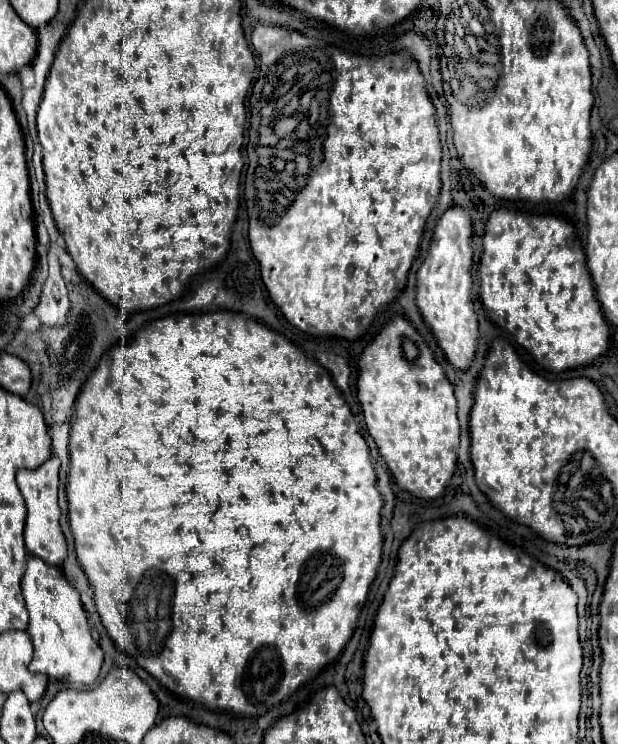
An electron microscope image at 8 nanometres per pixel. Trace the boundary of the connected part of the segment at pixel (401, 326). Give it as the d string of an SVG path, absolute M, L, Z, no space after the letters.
M401 316L393 318L373 344L363 350L357 390L363 416L367 414L367 430L389 466L395 484L423 500L441 496L457 464L457 402L443 368L435 362L433 352L409 320Z

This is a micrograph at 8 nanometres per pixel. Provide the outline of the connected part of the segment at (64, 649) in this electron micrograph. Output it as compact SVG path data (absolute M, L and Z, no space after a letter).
M37 556L27 558L27 570L21 588L29 610L27 632L33 642L33 658L29 662L29 670L73 684L93 684L103 664L103 650L91 636L79 592L65 580L57 566L45 564Z

